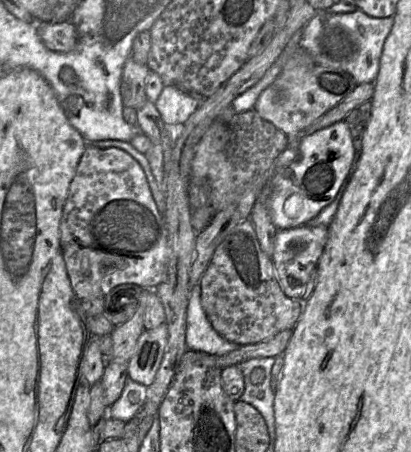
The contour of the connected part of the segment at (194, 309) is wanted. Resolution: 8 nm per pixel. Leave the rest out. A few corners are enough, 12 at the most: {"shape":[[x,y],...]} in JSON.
{"shape":[[201,287],[190,292],[188,350],[225,355],[241,347],[212,327],[201,305]]}

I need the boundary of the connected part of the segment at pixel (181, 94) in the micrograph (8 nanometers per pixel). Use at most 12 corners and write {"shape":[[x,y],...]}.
{"shape":[[165,85],[155,107],[169,128],[179,128],[204,97]]}

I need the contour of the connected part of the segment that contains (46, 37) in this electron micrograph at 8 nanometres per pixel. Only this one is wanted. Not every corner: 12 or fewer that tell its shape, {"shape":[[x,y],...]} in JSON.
{"shape":[[71,21],[36,22],[44,45],[72,51],[78,34]]}

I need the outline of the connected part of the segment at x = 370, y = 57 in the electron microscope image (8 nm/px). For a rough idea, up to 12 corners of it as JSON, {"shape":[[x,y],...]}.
{"shape":[[318,10],[300,45],[374,84],[393,17]]}

